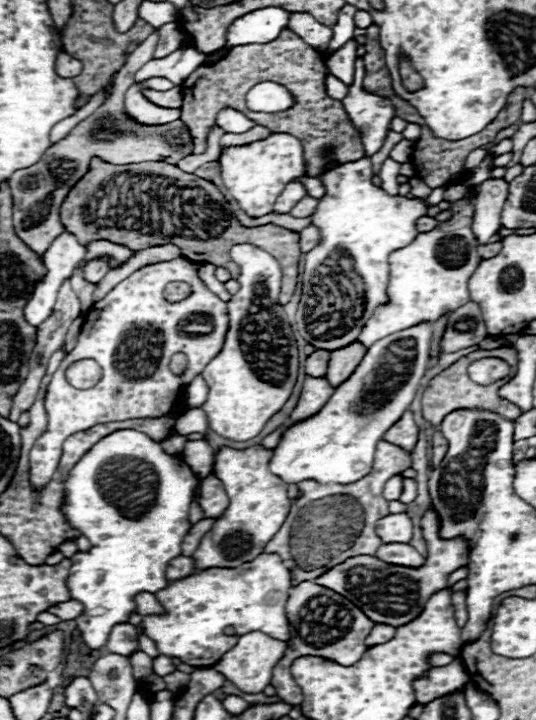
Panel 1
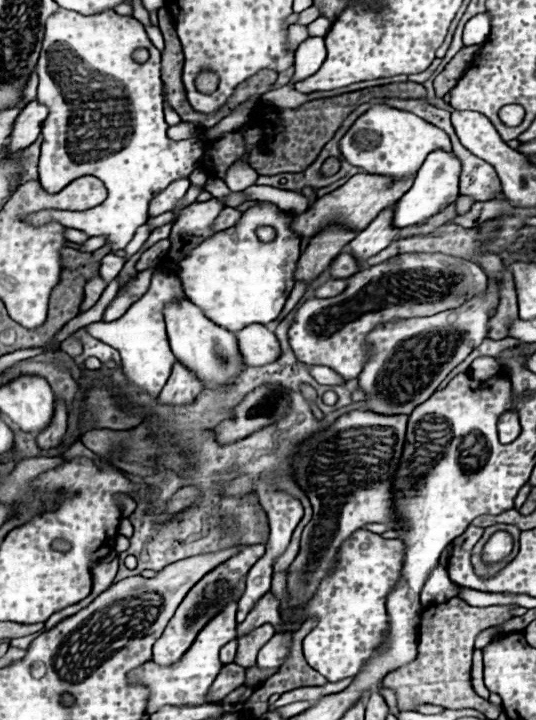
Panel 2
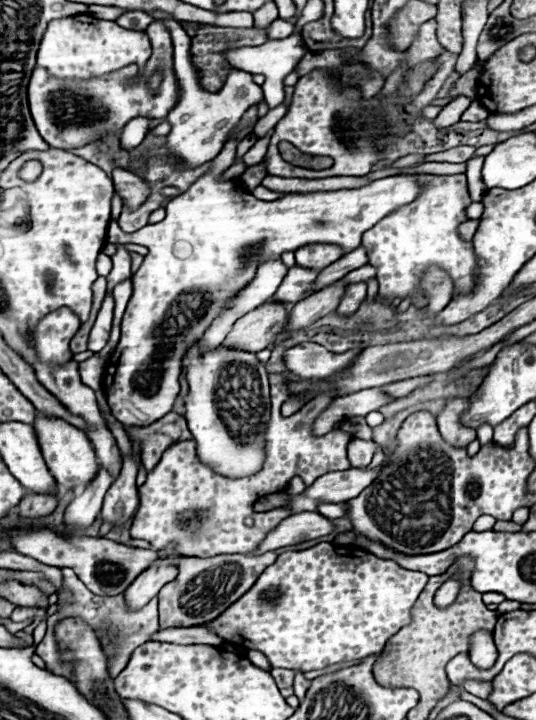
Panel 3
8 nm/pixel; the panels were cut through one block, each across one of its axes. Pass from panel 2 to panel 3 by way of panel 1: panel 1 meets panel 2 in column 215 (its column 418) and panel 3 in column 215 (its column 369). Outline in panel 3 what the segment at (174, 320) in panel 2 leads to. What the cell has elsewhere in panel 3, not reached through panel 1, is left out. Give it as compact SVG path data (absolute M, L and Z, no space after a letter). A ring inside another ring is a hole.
M194 344L184 358L188 368L188 396L186 396L186 422L196 440L198 460L212 472L224 478L248 478L262 470L266 460L264 430L270 422L270 394L268 372L256 356L248 352L234 352L214 348L200 354ZM242 394L242 400L240 400Z

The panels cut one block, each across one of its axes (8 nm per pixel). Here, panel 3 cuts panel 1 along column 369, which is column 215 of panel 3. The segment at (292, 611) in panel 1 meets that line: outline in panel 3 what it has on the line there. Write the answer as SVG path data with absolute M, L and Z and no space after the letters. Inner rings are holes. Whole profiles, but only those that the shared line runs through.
M316 544L308 550L284 552L276 564L268 566L256 584L228 606L216 620L202 624L228 644L264 652L272 668L290 668L300 672L322 670L344 660L366 658L384 650L386 640L410 622L410 608L424 590L428 576L424 572L408 572L392 560L380 560L356 546Z

